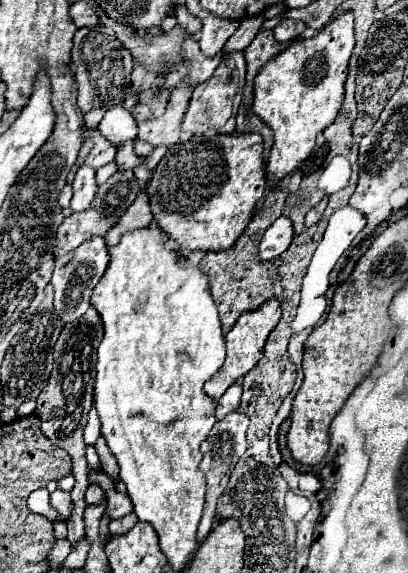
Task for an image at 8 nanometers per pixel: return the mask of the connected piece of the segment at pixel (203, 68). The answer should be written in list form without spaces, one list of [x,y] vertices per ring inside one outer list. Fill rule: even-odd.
[[[189,37],[183,43],[183,57],[185,57],[185,65],[187,65],[187,79],[195,81],[195,83],[203,83],[209,75],[213,75],[213,71],[217,69],[217,65],[221,63],[221,59],[225,57],[223,51],[219,51],[213,57],[203,55],[203,51],[199,49],[199,43]]]

